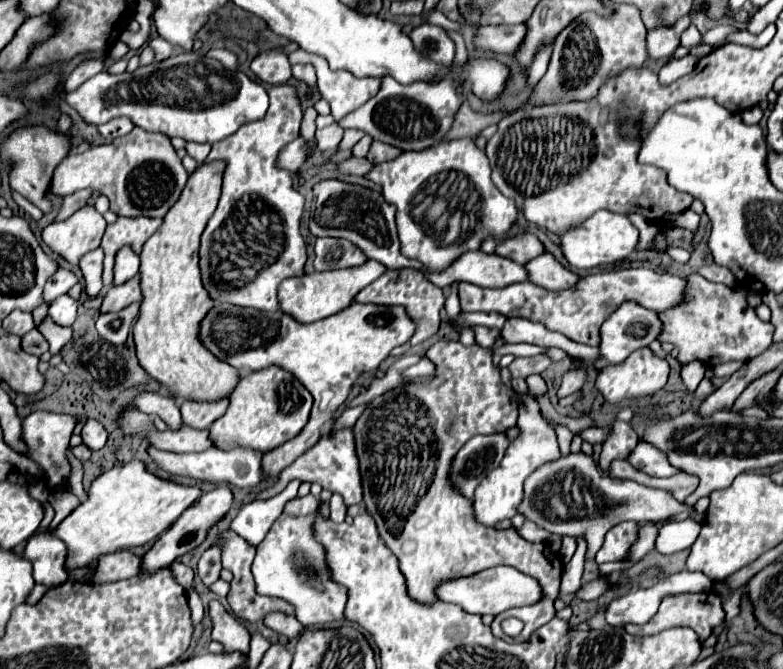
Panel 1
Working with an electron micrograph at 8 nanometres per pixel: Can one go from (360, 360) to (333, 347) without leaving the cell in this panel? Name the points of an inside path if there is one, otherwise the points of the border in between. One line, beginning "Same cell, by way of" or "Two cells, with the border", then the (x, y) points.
Same cell, by way of (347, 350)

